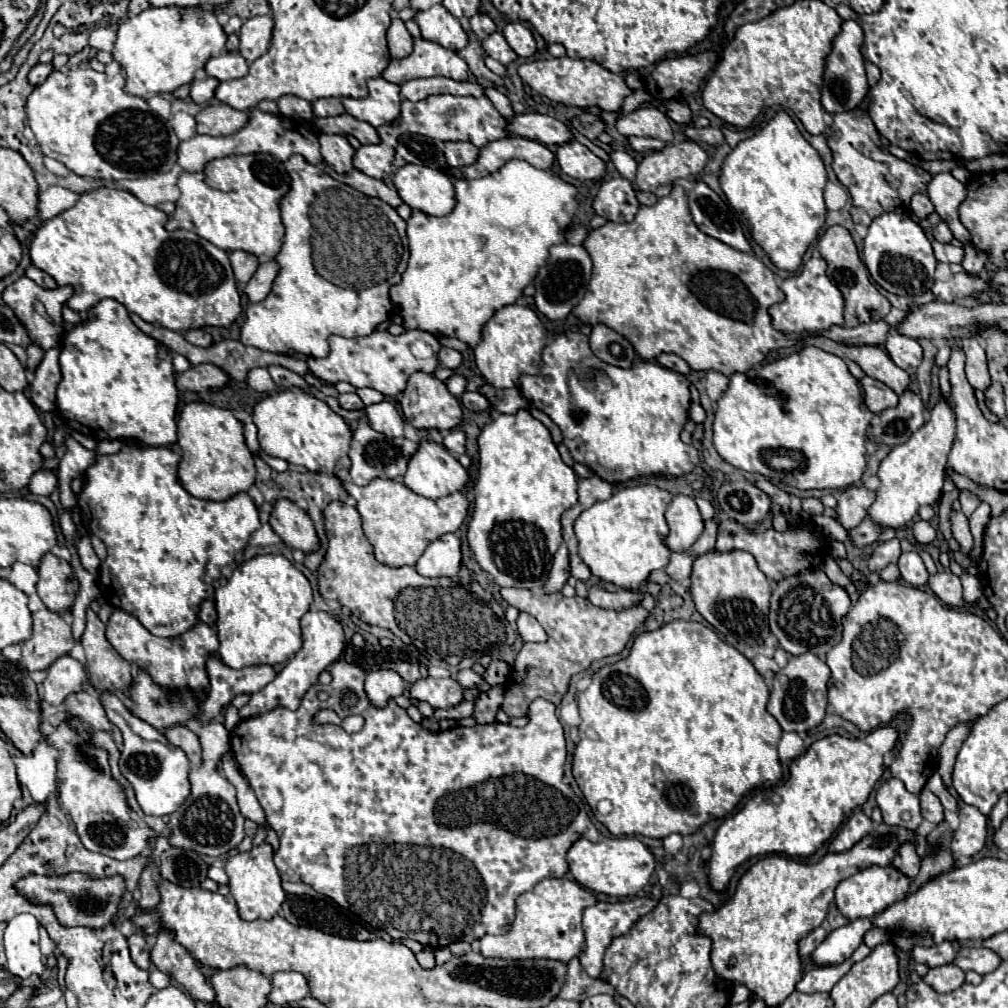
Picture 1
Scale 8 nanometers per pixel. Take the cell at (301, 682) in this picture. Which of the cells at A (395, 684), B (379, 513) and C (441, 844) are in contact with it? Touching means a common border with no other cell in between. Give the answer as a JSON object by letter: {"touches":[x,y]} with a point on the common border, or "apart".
{"A":"apart","B":"apart","C":{"touches":[282,706]}}

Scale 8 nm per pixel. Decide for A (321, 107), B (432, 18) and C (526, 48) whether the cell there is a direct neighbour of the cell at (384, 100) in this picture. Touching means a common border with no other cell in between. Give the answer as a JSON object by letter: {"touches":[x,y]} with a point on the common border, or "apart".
{"A":{"touches":[343,105]},"B":"apart","C":"apart"}

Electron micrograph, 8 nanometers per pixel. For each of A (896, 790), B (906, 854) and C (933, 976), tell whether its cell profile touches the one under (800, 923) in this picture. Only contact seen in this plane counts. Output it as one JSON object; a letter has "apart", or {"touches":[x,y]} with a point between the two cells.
{"A":{"touches":[898,826]},"B":{"touches":[898,847]},"C":"apart"}

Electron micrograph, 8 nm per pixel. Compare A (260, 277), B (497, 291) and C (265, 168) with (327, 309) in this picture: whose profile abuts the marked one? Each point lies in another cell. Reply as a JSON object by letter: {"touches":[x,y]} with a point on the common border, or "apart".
{"A":{"touches":[272,283]},"B":{"touches":[393,286]},"C":{"touches":[289,183]}}

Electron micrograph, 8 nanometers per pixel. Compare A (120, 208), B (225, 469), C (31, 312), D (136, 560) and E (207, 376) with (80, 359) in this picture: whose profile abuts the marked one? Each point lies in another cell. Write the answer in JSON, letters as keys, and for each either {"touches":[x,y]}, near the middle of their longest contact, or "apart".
{"A":{"touches":[110,298]},"B":{"touches":[177,425]},"C":{"touches":[62,337]},"D":{"touches":[157,446]},"E":{"touches":[176,384]}}

